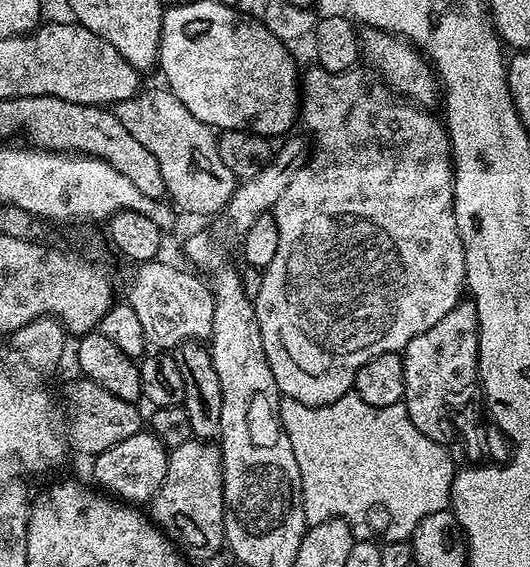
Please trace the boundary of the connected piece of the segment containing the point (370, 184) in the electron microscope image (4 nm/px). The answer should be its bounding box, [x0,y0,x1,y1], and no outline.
[255,66,467,408]

